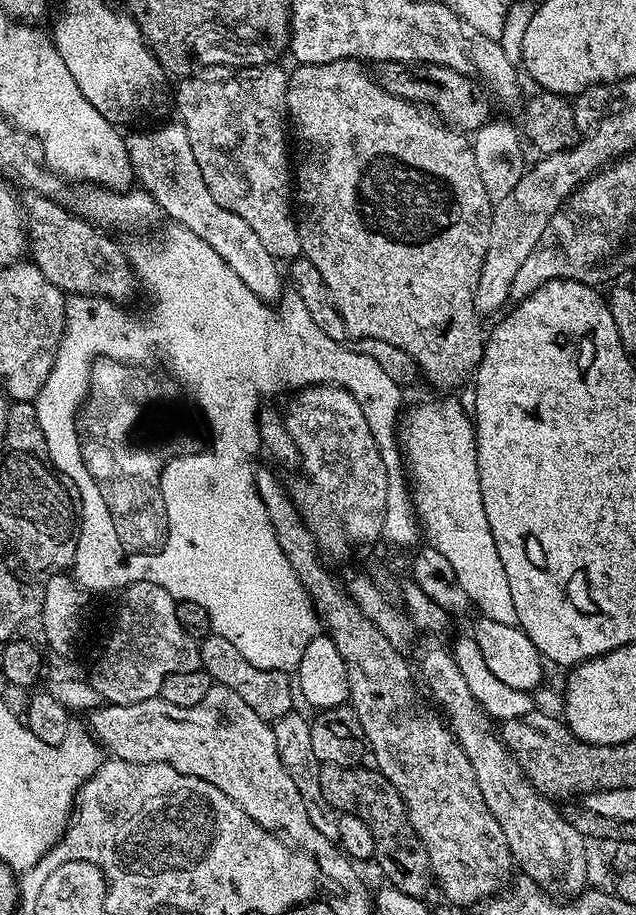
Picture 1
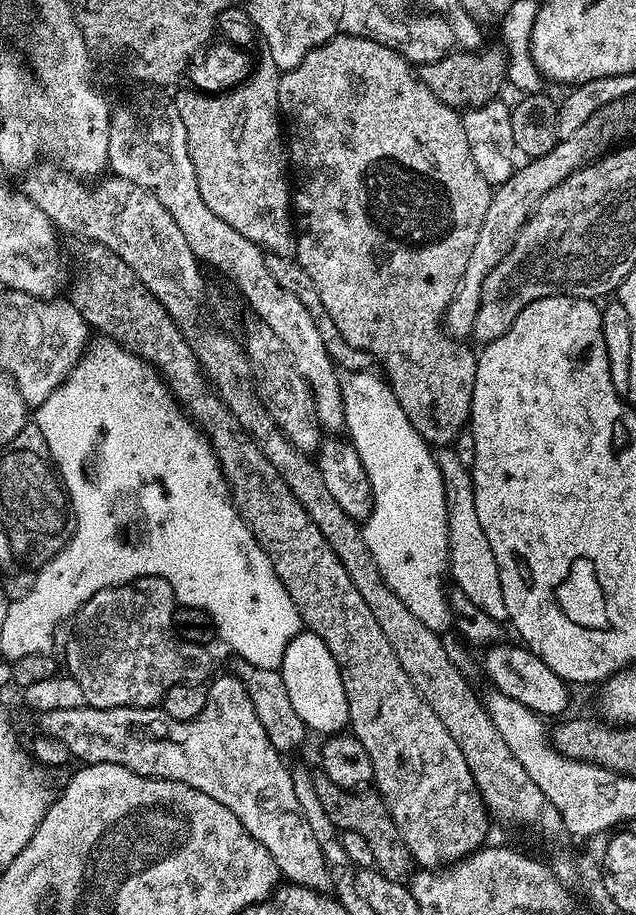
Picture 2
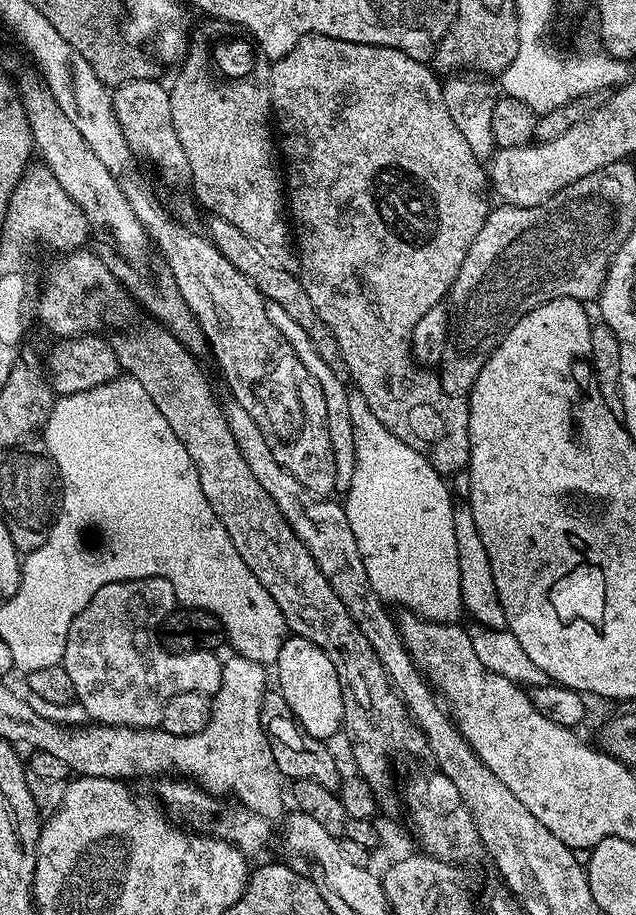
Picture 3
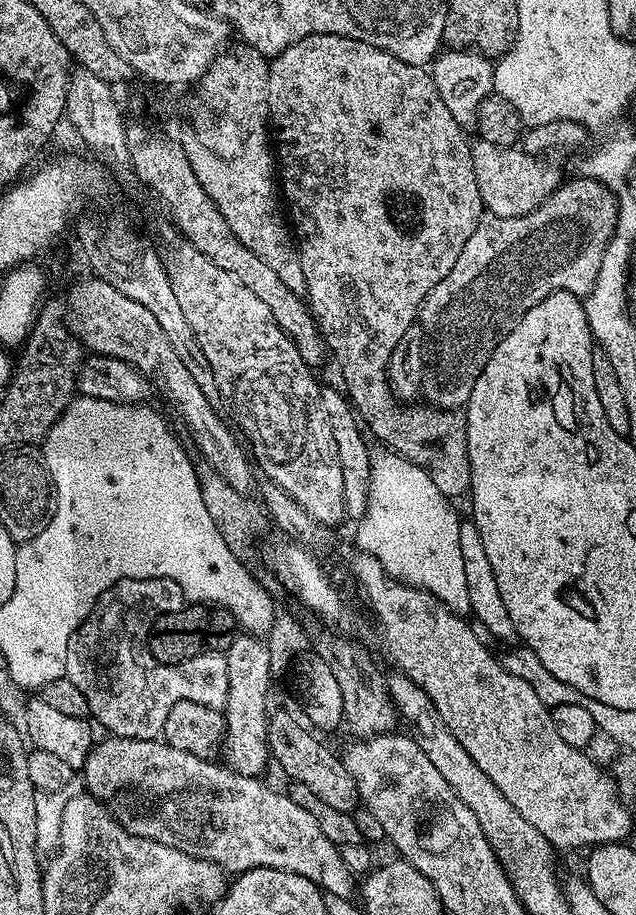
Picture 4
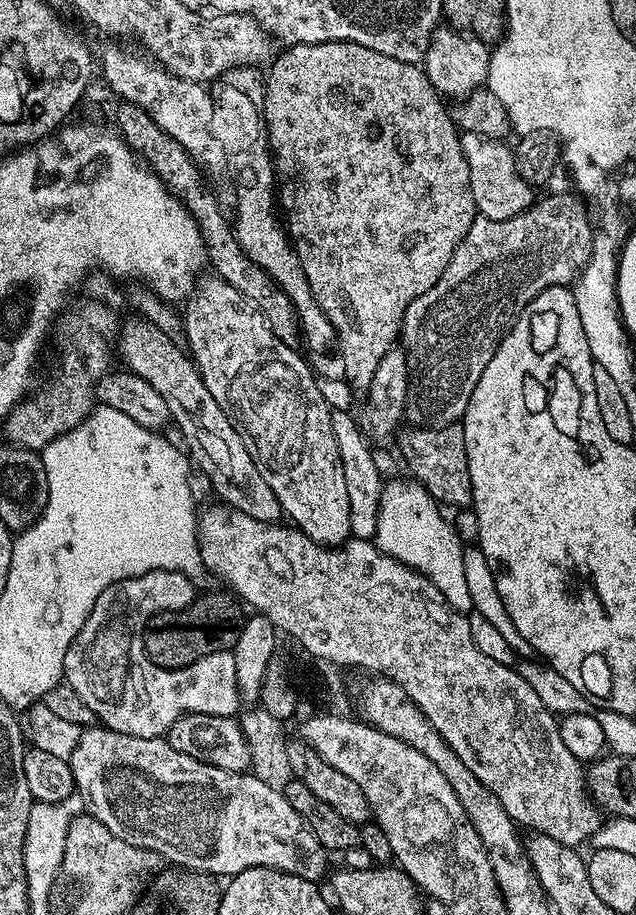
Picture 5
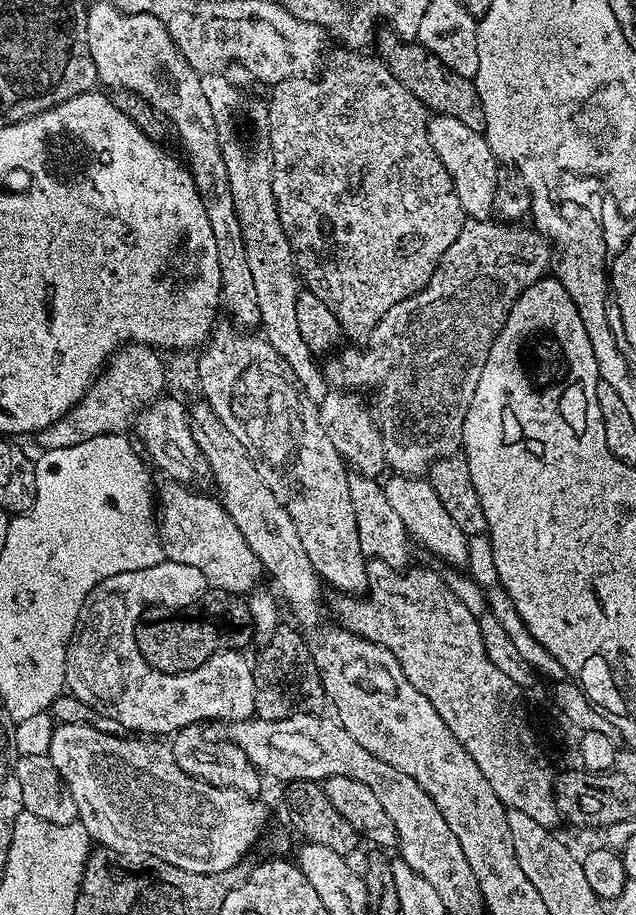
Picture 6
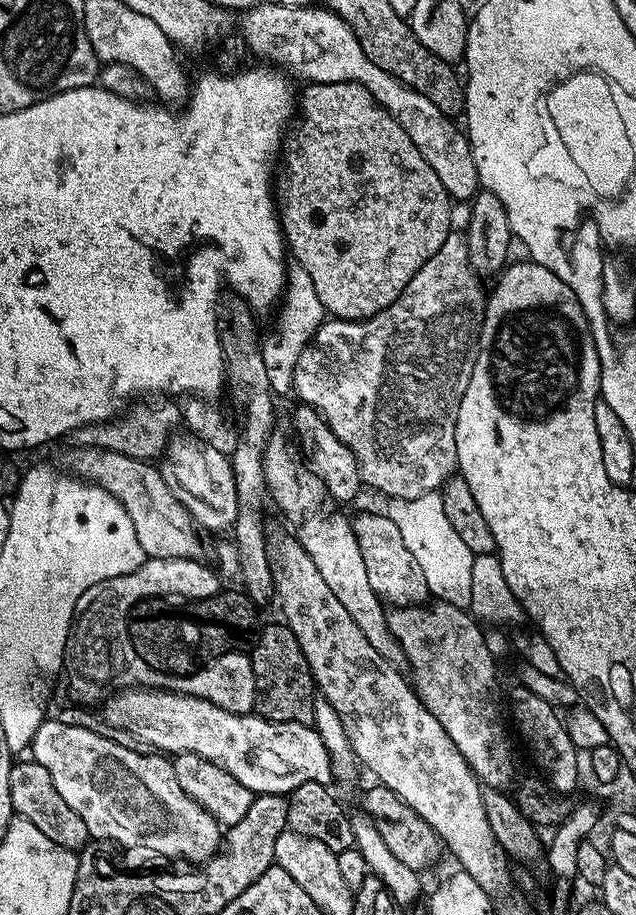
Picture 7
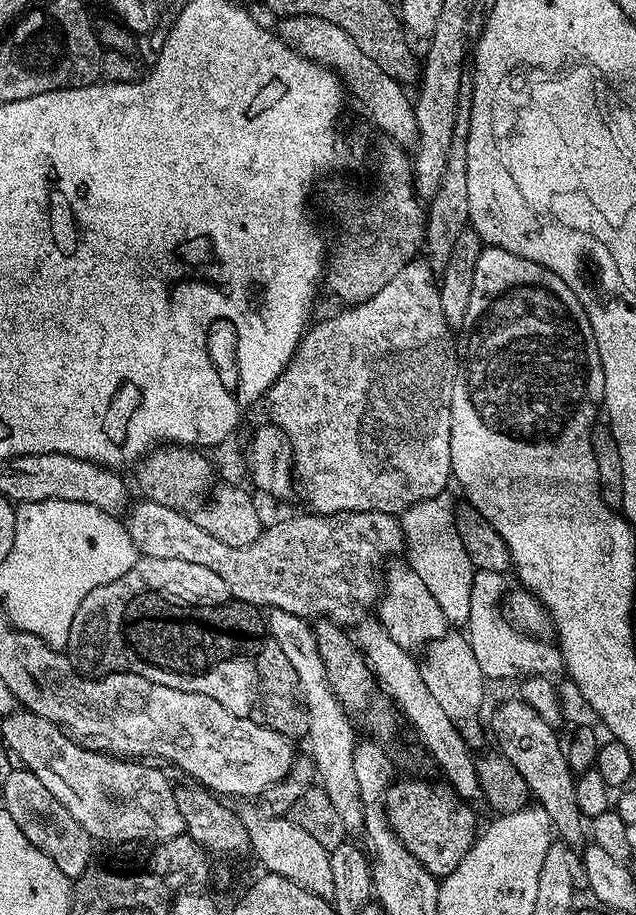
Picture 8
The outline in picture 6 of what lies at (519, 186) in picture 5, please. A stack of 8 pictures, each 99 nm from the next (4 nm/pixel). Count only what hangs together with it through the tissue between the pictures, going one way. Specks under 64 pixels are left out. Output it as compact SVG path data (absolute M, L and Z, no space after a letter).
M433 115L428 122L428 141L438 154L442 166L452 179L454 194L462 202L465 217L473 220L490 220L494 216L496 199L496 169L498 161L492 155L488 139L477 129L458 122L458 118Z

